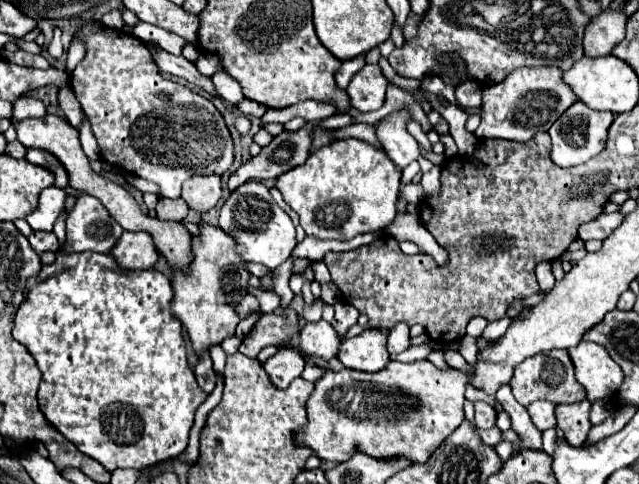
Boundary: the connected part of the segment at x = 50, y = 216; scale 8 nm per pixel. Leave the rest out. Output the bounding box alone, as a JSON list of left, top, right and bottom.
[26,188,66,232]

